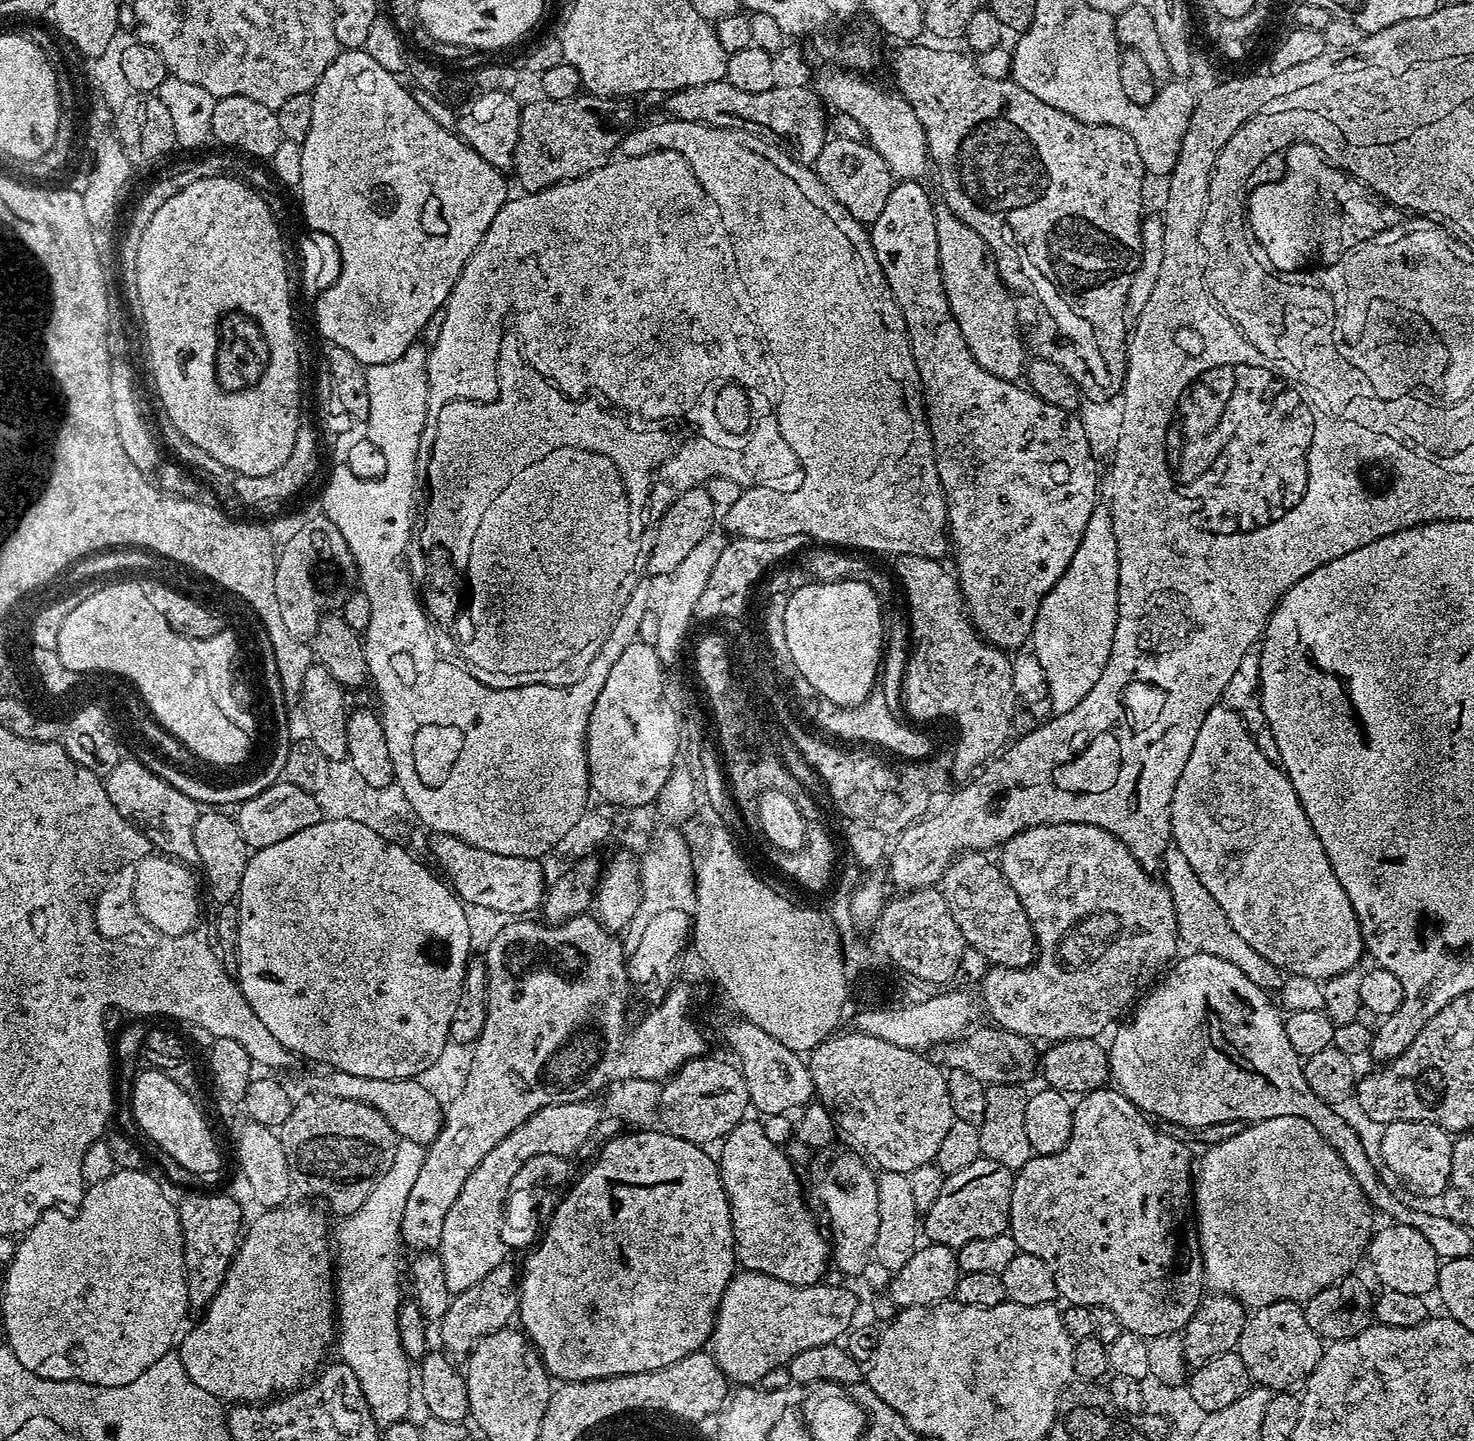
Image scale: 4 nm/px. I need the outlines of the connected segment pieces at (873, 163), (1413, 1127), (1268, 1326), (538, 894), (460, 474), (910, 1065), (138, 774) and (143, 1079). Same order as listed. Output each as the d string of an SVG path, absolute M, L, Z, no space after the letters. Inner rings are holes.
M829 139L822 154L818 154L814 171L820 175L820 183L826 186L826 190L834 194L836 203L865 226L870 226L878 214L882 214L894 183L893 174L882 154L874 151L872 145L864 140Z
M1390 1122L1383 1125L1380 1136L1380 1156L1384 1164L1404 1184L1409 1184L1420 1196L1443 1197L1450 1178L1453 1137L1443 1128L1426 1122Z
M1283 1300L1255 1309L1245 1319L1242 1338L1236 1344L1242 1362L1246 1362L1249 1377L1259 1387L1277 1392L1296 1392L1308 1383L1314 1366L1322 1358L1325 1345L1318 1334L1310 1330L1303 1307L1297 1301Z
M441 832L431 838L432 856L437 864L435 867L465 905L489 908L503 918L524 918L543 905L546 899L546 880L544 884L544 868L539 859L490 854L490 850L478 850L478 846L470 846Z
M506 346L501 364L500 391L496 400L489 404L452 400L441 412L435 413L436 433L432 436L432 453L428 456L426 487L426 494L432 497L432 505L425 498L415 501L416 519L412 523L411 538L406 549L406 563L409 576L418 585L441 655L458 656L456 658L461 661L469 660L464 662L473 669L481 668L496 676L521 676L521 681L549 684L555 688L565 688L578 682L582 674L590 670L590 662L594 662L598 650L602 650L602 642L606 642L618 614L622 614L626 598L630 598L636 589L632 584L632 564L636 564L636 536L640 536L640 503L648 500L654 469L662 460L662 455L656 449L654 433L631 428L624 421L627 419L623 415L614 414L611 407L595 402L600 403L592 398L563 396L549 380L542 379L531 365L518 358L512 347ZM454 555L458 566L466 573L471 592L470 604L458 604L458 586L454 586Z
M849 1030L845 1036L840 1035L823 1040L810 1053L810 1075L815 1095L819 1103L830 1111L837 1129L843 1135L845 1132L877 1169L911 1174L918 1170L918 1166L933 1163L938 1146L942 1146L942 1138L946 1138L954 1119L948 1077L940 1065L929 1060L923 1051L894 1046L894 1042L886 1042L882 1038L855 1030Z
M122 758L114 770L104 780L104 789L108 795L107 803L118 810L129 822L135 824L145 836L151 838L150 844L157 853L178 860L187 866L199 865L198 846L194 846L194 822L198 822L202 811L201 805L187 791L175 788L168 780L163 780L152 768L147 768L140 760Z
M145 1067L137 1071L136 1079L131 1081L132 1116L136 1124L153 1140L159 1151L170 1154L174 1162L182 1162L186 1170L194 1170L202 1178L220 1168L220 1148L208 1129L208 1120L200 1113L197 1097L186 1094L178 1082L156 1068Z

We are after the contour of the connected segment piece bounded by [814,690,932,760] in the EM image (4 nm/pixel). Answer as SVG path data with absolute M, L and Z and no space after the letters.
M875 691L867 697L863 702L856 704L853 707L838 707L838 705L831 703L825 699L819 699L817 701L818 706L816 708L816 714L814 716L815 722L822 728L820 729L827 735L834 735L835 739L842 742L864 742L866 746L872 746L868 744L874 744L880 746L906 760L922 760L928 757L932 752L932 742L929 736L920 732L914 728L910 728L908 725L896 720L897 715L889 710L889 707L885 704L885 696L880 691Z

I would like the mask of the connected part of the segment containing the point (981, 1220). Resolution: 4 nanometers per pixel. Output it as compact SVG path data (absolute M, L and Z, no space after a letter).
M983 1158L970 1162L966 1170L944 1177L942 1194L938 1194L934 1206L922 1216L922 1232L934 1244L945 1244L953 1250L974 1238L994 1238L1009 1231L1010 1198L1012 1197L1013 1169L993 1160Z

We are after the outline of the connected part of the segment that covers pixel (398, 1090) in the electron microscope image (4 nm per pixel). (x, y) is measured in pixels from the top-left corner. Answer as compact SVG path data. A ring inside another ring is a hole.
M335 1070L325 1073L325 1076L314 1084L315 1091L325 1092L334 1098L346 1098L349 1102L363 1102L366 1106L374 1106L374 1110L378 1110L378 1114L382 1114L382 1118L390 1122L399 1139L427 1146L440 1133L444 1124L444 1108L438 1098L434 1098L434 1094L430 1094L430 1090L420 1084L419 1079L358 1078L358 1074Z

